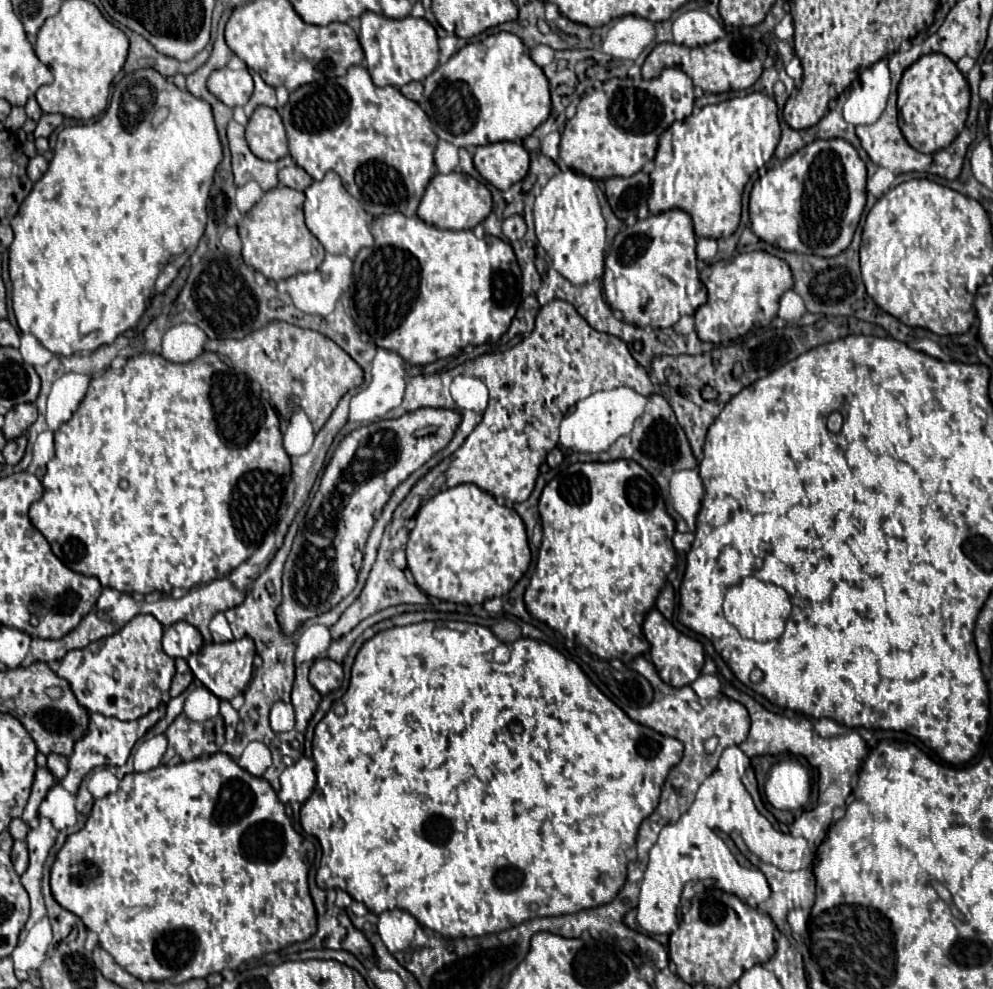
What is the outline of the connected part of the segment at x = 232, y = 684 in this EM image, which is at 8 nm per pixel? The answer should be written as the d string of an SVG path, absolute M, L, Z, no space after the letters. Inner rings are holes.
M242 637L242 639L234 639L234 641L226 641L226 643L204 645L198 653L190 655L187 663L195 679L210 689L218 699L230 701L232 697L240 695L246 689L246 685L250 683L252 673L254 673L254 665L252 665L254 657L256 657L254 641L250 637ZM198 655L200 655L200 659L198 659Z

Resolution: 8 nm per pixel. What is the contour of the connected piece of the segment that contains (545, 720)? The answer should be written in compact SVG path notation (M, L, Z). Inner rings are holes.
M422 621L422 623L416 623L416 625L392 627L392 629L380 631L380 633L376 633L372 639L368 639L360 647L360 651L356 655L356 661L354 661L354 667L352 667L352 679L350 679L348 691L342 695L342 699L332 703L330 711L316 725L316 733L314 733L314 741L312 741L312 757L314 757L314 763L316 763L316 777L318 777L318 781L316 781L316 787L314 787L310 799L304 801L302 809L300 809L302 829L306 833L310 833L310 835L316 835L316 839L320 841L320 847L322 847L322 861L320 861L320 867L318 867L318 873L316 873L316 883L318 883L320 889L342 889L354 901L364 903L372 913L378 913L378 915L388 911L388 909L404 909L410 915L414 915L416 921L422 927L438 931L444 937L478 937L478 935L498 933L502 929L510 929L510 927L514 927L514 925L518 925L518 923L522 923L526 919L534 919L534 917L552 917L552 915L576 913L576 911L582 911L582 909L588 909L588 907L598 907L598 905L610 903L616 897L616 893L622 889L622 885L626 881L626 863L628 863L626 851L634 845L640 823L656 809L658 799L660 799L660 789L662 789L662 785L666 781L668 771L674 765L680 763L682 749L684 749L682 743L678 739L664 737L664 735L656 733L654 729L632 721L618 705L614 705L582 673L582 669L574 661L566 659L560 651L556 651L548 643L536 641L536 639L528 639L528 637L520 637L514 643L508 643L510 659L506 663L498 663L492 657L492 653L494 653L494 649L498 645L502 645L502 641L488 627L482 627L482 625L476 625L476 623L464 623L464 621Z

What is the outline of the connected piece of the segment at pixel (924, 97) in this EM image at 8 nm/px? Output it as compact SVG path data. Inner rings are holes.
M930 53L912 63L898 85L898 125L908 141L920 153L938 153L948 147L964 129L970 107L970 87L958 67L942 53Z

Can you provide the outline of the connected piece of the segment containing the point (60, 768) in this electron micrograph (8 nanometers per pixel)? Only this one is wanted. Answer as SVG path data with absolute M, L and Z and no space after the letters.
M50 755L48 757L48 769L56 779L62 779L68 773L68 759L62 755Z

